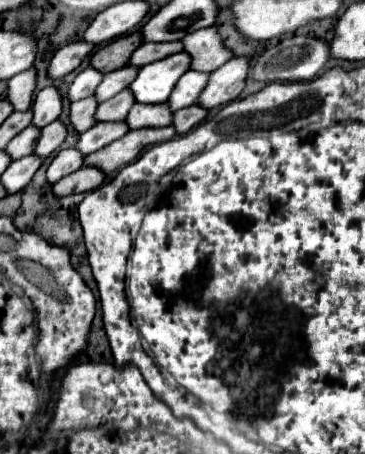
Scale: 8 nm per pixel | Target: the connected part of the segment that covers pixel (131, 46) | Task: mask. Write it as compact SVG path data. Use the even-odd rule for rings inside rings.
M130 33L124 35L120 39L114 39L112 43L96 49L96 53L90 59L90 65L96 71L102 73L110 73L114 69L120 69L128 63L130 55L134 53L134 49L138 49L142 45L142 37L138 33Z

